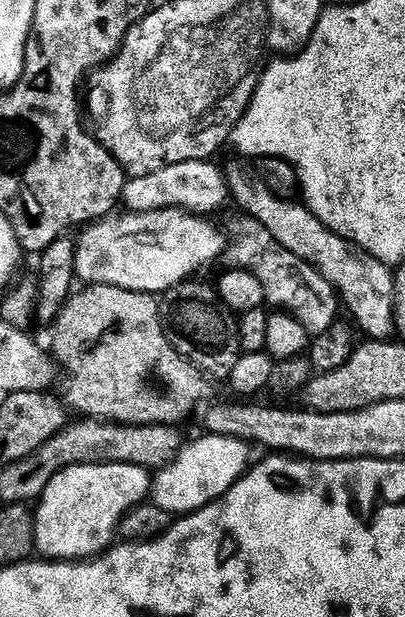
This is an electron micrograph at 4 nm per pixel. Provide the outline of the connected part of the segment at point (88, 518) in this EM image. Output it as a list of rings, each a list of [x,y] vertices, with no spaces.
[[[83,464],[54,474],[54,478],[50,478],[50,486],[46,486],[34,508],[36,552],[53,562],[79,562],[108,551],[117,539],[120,519],[134,505],[149,499],[152,481],[149,469],[133,464]]]

